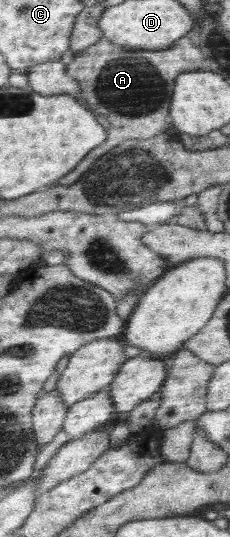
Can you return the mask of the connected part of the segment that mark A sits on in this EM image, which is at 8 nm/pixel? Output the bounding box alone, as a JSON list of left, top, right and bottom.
[54,36,206,186]

